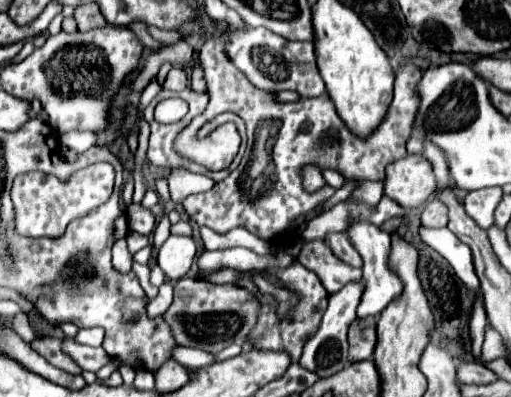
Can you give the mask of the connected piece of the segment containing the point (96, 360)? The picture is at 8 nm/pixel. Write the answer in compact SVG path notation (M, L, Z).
M64 337L64 343L62 343L64 351L68 351L68 355L72 355L72 359L76 359L76 363L80 363L80 367L84 371L98 371L100 367L104 367L110 359L108 359L108 353L98 347L86 347L86 345L78 345L74 339L68 339Z

